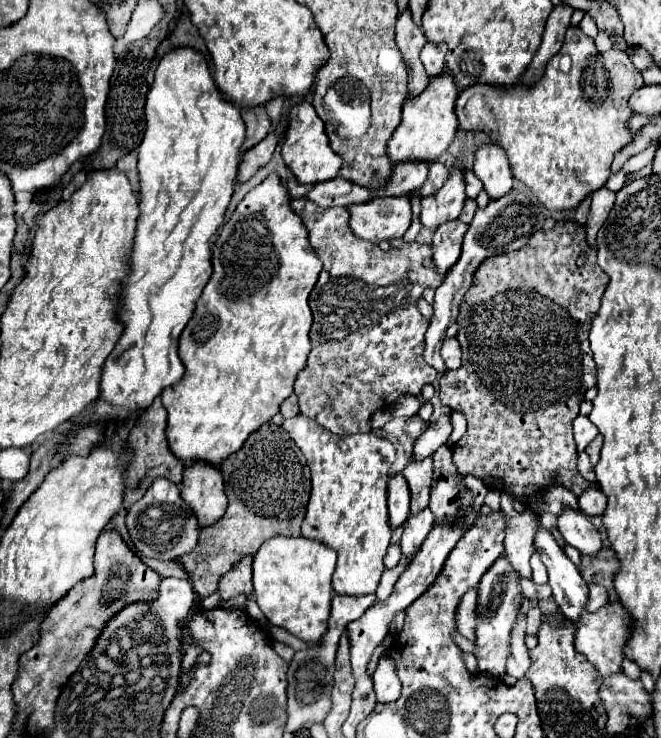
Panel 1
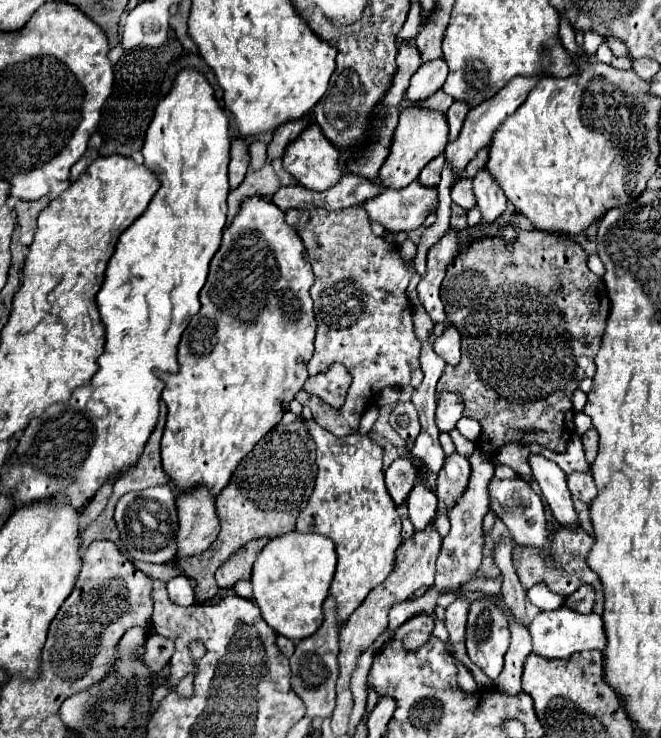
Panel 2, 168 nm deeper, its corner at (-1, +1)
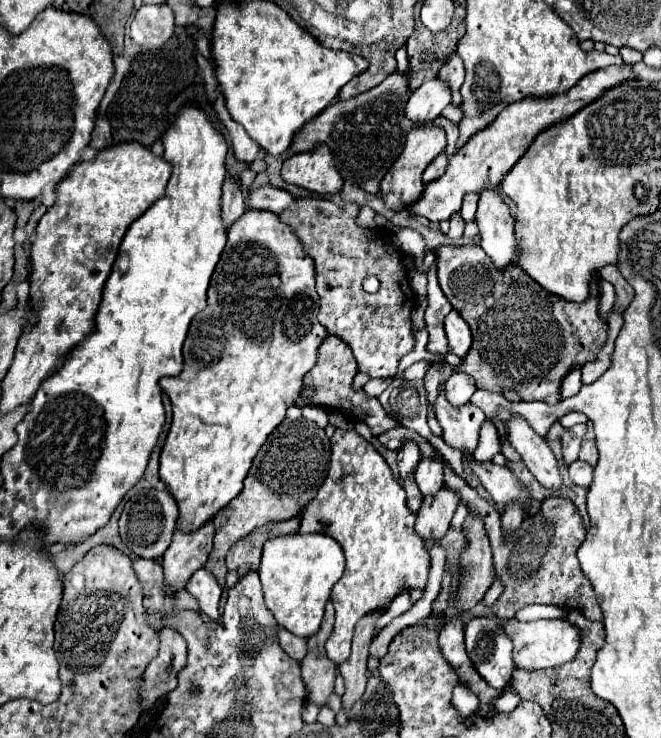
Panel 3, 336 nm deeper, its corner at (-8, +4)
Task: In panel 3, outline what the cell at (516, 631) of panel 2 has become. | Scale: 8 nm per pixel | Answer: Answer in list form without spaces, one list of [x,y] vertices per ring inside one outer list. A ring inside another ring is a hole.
[[[506,685],[506,689],[502,689],[504,693],[500,695],[500,699],[496,699],[494,701],[494,707],[496,707],[496,711],[500,711],[500,713],[510,713],[510,711],[514,711],[514,707],[520,703],[520,695],[516,695],[514,691],[512,691],[512,687],[508,687]]]

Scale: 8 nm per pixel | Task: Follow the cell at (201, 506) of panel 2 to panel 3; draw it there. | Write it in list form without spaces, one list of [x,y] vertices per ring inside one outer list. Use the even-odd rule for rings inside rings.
[[[212,521],[204,523],[200,529],[190,533],[176,529],[176,535],[168,551],[162,557],[166,583],[172,589],[184,589],[184,583],[190,579],[190,575],[204,567],[212,551],[214,535],[216,535],[216,527]]]

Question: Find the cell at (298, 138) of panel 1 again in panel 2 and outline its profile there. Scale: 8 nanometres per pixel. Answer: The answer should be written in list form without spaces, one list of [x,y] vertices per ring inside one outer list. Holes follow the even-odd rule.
[[[317,124],[305,128],[301,132],[301,136],[291,142],[283,154],[283,168],[303,186],[309,190],[327,190],[331,186],[335,186],[341,178],[341,170],[339,170],[339,154],[333,148],[333,144],[323,136],[321,128]]]

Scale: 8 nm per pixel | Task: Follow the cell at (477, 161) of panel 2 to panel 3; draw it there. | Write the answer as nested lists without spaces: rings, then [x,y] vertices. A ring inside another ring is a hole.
[[[610,65],[606,69],[588,73],[586,77],[582,77],[570,91],[560,93],[560,95],[550,95],[550,97],[528,97],[528,99],[520,99],[516,103],[510,103],[496,121],[492,121],[484,131],[478,131],[448,163],[446,173],[424,185],[424,193],[420,195],[420,199],[412,205],[408,205],[408,213],[410,215],[422,215],[426,217],[430,223],[438,223],[442,219],[450,219],[452,213],[460,211],[462,205],[462,197],[470,191],[482,191],[482,189],[494,189],[500,185],[502,177],[512,169],[512,165],[520,159],[520,155],[524,155],[524,151],[530,147],[530,143],[534,141],[534,137],[544,131],[546,127],[550,127],[552,123],[558,123],[562,119],[568,119],[570,115],[574,115],[578,109],[582,109],[586,103],[592,103],[596,97],[600,97],[606,89],[614,87],[616,83],[624,83],[628,79],[632,79],[634,73],[630,71],[628,65]]]

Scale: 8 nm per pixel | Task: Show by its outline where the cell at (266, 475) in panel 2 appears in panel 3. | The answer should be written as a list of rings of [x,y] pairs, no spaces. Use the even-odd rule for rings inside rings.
[[[284,419],[282,425],[272,431],[272,435],[266,439],[266,443],[260,447],[258,455],[252,461],[252,467],[248,471],[248,477],[244,479],[244,489],[224,511],[218,511],[214,517],[216,525],[216,537],[214,537],[214,549],[204,565],[206,571],[212,571],[216,581],[226,587],[226,565],[224,557],[228,549],[246,537],[250,531],[266,525],[266,523],[278,523],[288,521],[296,517],[304,505],[318,493],[320,485],[326,479],[330,467],[330,441],[316,423],[300,419],[290,421]]]

